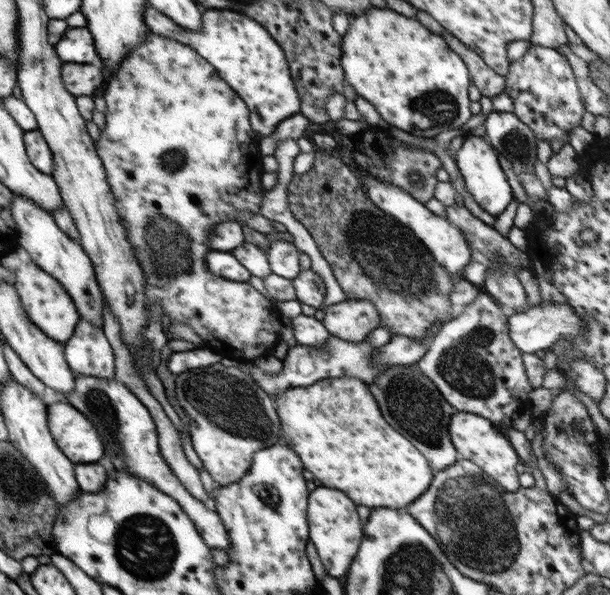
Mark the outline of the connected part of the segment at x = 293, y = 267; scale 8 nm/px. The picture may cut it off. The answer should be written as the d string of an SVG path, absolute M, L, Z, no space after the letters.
M275 240L266 254L275 275L293 280L300 274L298 249L293 242Z

